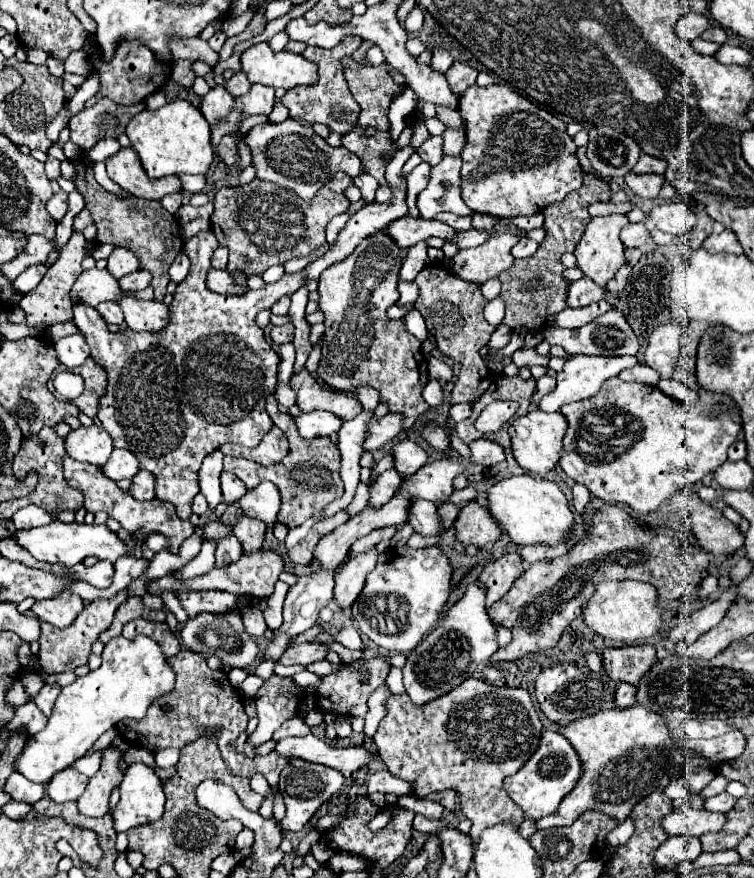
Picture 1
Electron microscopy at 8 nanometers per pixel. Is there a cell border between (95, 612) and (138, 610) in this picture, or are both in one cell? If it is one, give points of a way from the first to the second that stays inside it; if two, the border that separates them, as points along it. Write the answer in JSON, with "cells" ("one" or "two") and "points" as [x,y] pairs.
{"cells":"two","points":[[99,639],[99,636],[110,628],[116,609],[129,596]]}

